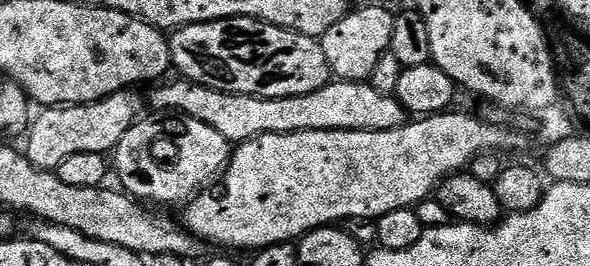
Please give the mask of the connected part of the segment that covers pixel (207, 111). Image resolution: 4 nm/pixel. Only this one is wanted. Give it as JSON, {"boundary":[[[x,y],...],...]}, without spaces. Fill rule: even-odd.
{"boundary":[[[331,80],[316,92],[291,98],[229,94],[195,82],[177,81],[167,81],[162,84],[167,86],[154,88],[159,90],[151,92],[149,109],[154,112],[177,112],[204,120],[208,128],[216,128],[216,132],[220,132],[220,136],[227,138],[231,144],[241,144],[265,134],[291,134],[305,130],[391,130],[403,125],[408,118],[397,98],[380,96],[369,81]]]}

